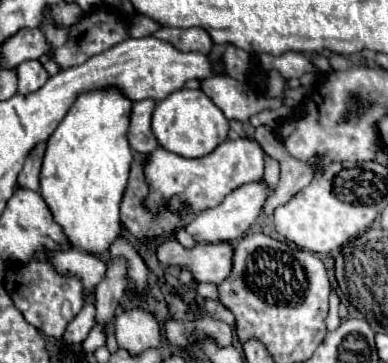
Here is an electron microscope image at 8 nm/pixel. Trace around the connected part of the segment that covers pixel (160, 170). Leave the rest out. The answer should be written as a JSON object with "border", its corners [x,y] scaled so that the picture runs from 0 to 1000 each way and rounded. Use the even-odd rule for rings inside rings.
{"border":[[[639,380],[582,386],[536,430],[500,441],[469,435],[423,408],[402,408],[376,441],[371,479],[387,512],[376,567],[397,584],[407,584],[412,567],[423,567],[443,584],[469,584],[469,595],[479,601],[485,584],[505,590],[515,579],[562,567],[582,534],[593,534],[624,507],[670,501],[680,485],[680,408],[660,386]],[[474,562],[490,562],[490,579],[464,579]]]}

